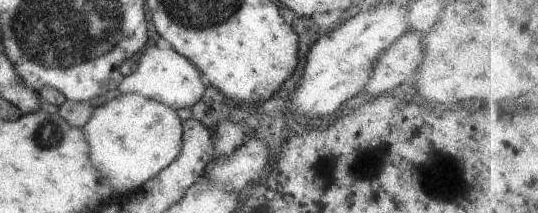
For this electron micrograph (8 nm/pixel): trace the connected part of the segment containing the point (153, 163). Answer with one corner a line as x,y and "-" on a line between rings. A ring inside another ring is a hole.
121,93
116,99
97,107
83,128
92,163
100,170
104,181
112,186
114,194
125,196
133,188
141,188
144,182
159,174
180,155
183,144
182,122
175,109
162,102
137,93

